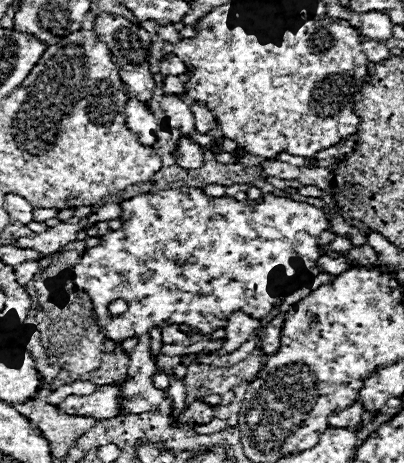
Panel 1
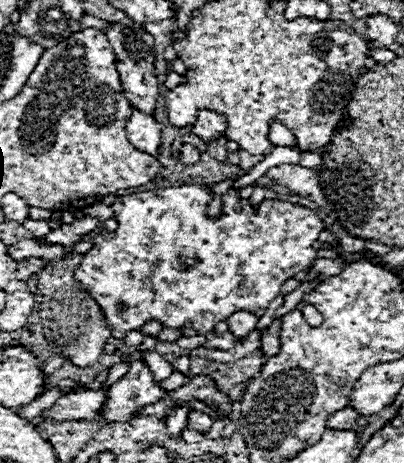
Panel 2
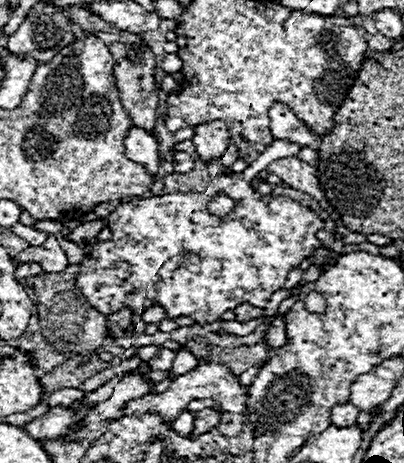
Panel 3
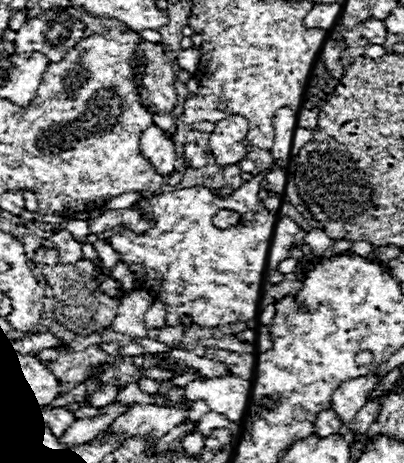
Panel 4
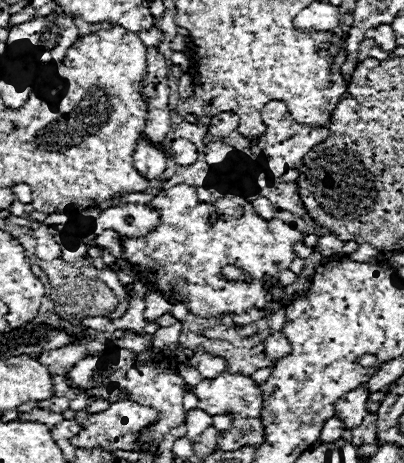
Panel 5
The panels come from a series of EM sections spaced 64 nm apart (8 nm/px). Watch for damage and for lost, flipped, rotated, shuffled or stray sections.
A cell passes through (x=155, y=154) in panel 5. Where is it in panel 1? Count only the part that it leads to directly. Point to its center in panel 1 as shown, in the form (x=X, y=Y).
(x=144, y=126)

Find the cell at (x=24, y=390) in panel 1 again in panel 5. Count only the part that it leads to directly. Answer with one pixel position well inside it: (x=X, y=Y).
(x=15, y=380)

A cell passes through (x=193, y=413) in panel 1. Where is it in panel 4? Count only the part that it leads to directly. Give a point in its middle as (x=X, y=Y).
(x=217, y=440)

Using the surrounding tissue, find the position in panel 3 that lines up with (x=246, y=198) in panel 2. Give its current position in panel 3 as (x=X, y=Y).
(x=250, y=190)

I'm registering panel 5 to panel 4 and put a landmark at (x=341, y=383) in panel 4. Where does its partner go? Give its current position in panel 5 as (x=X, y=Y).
(x=350, y=385)

